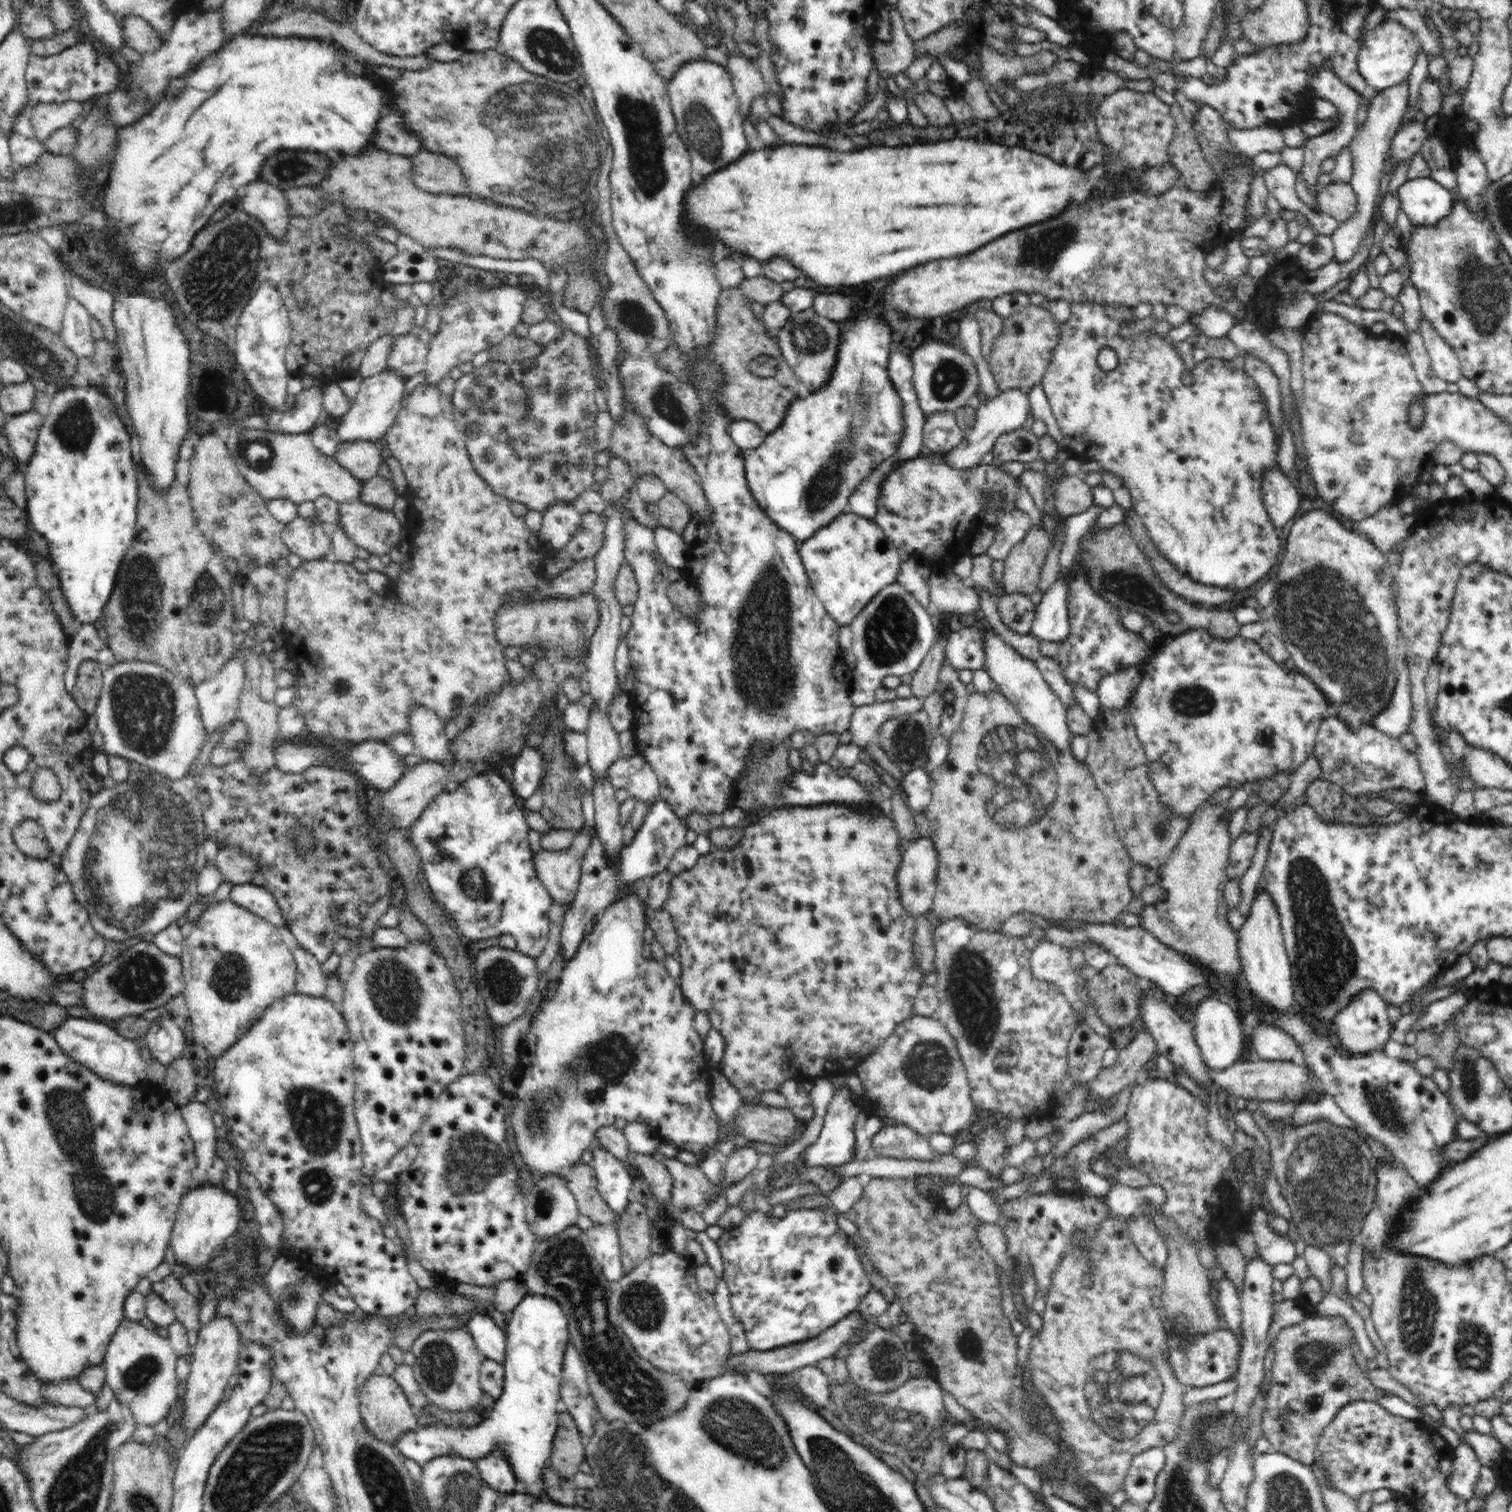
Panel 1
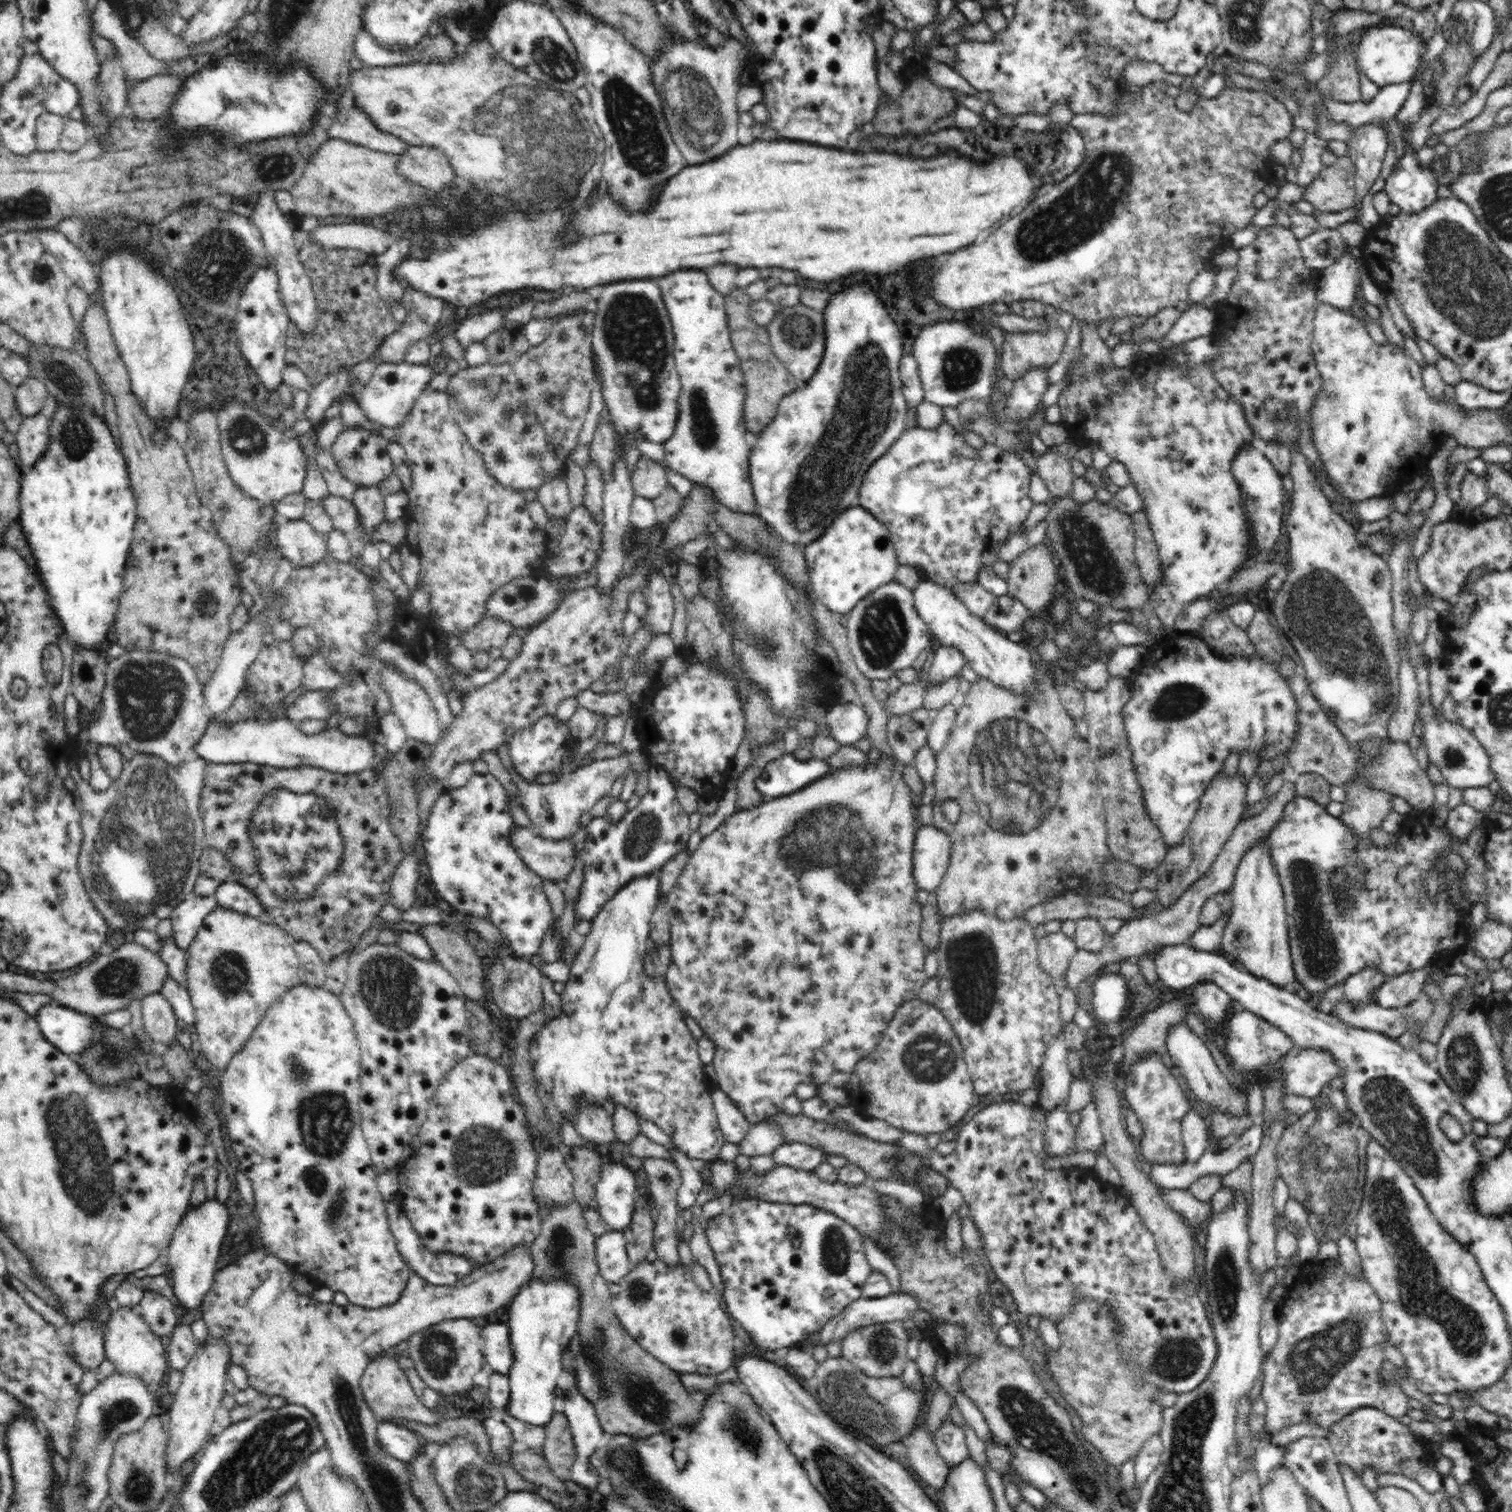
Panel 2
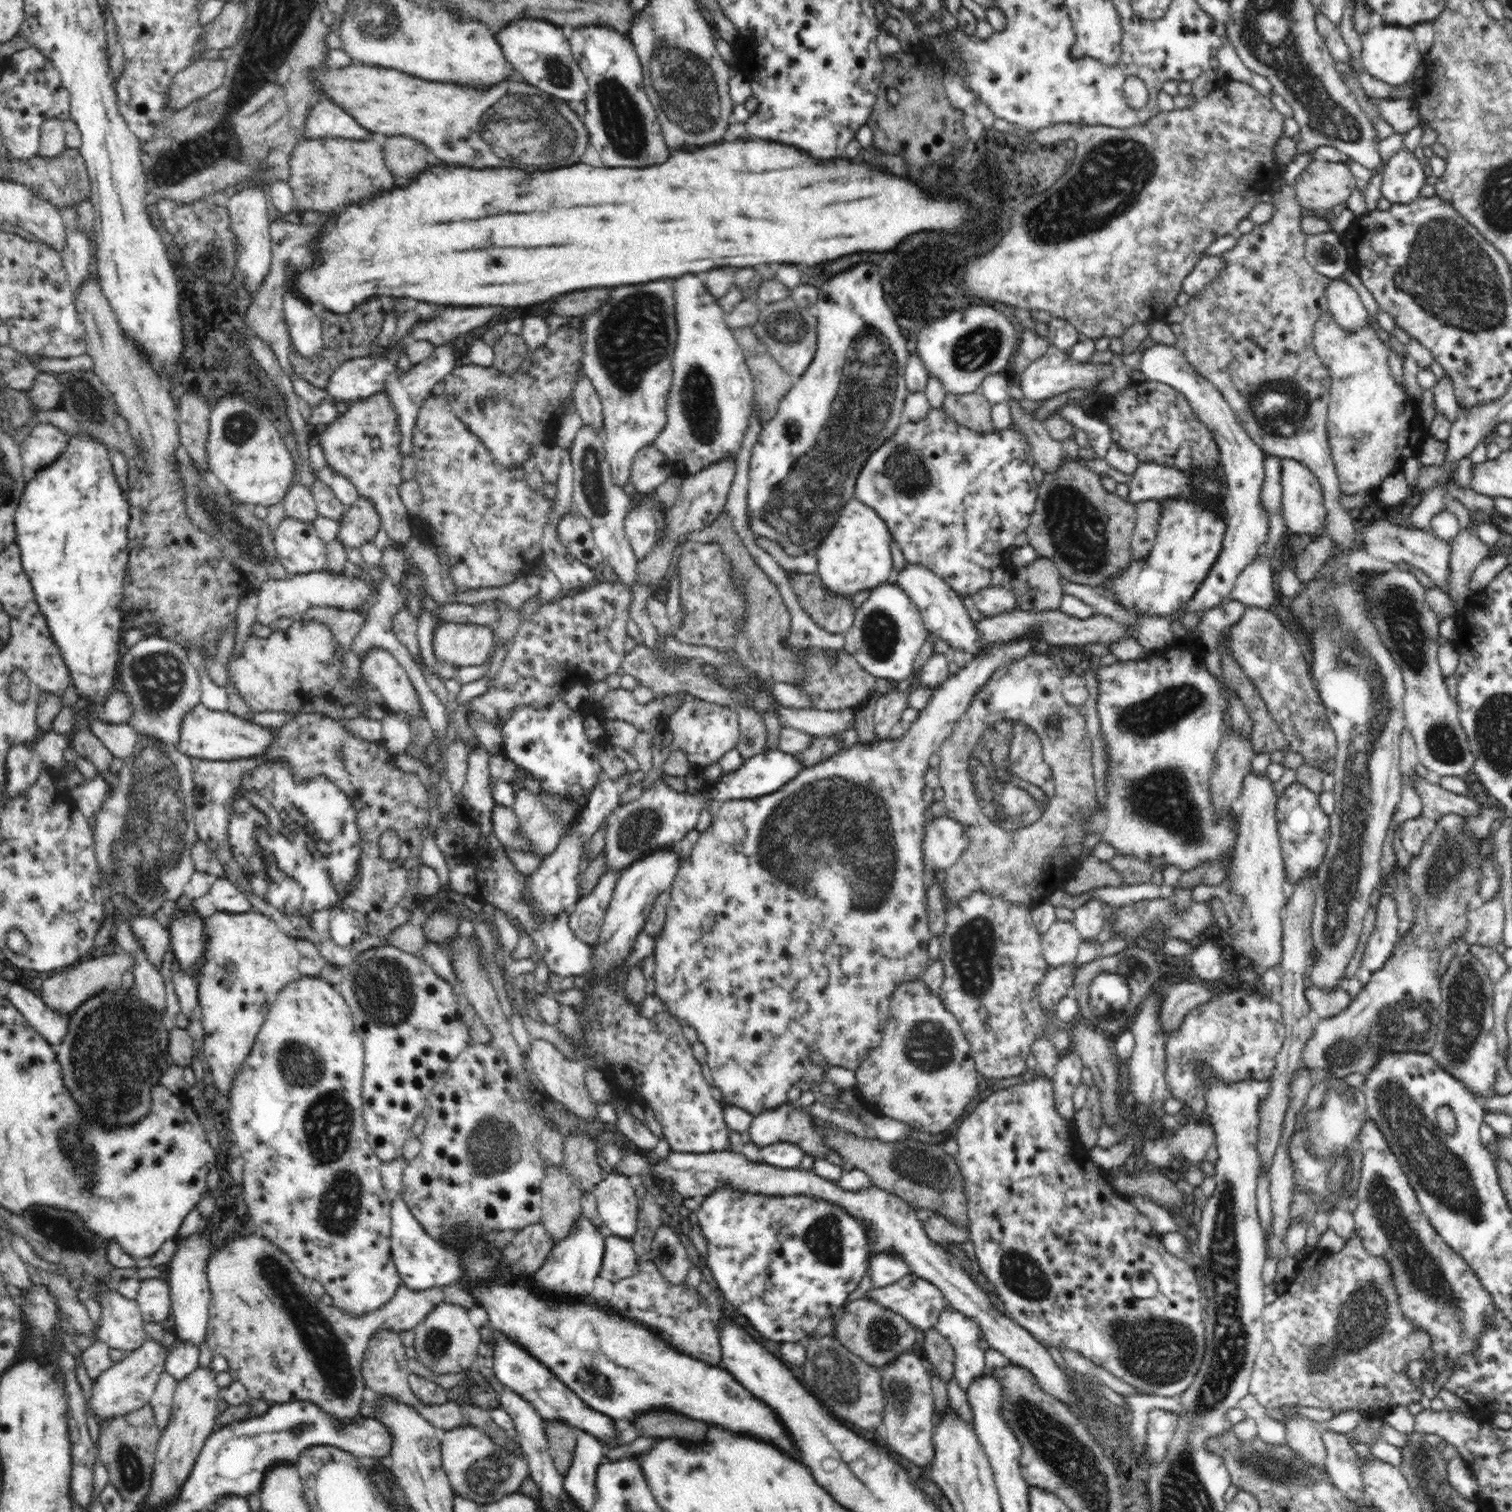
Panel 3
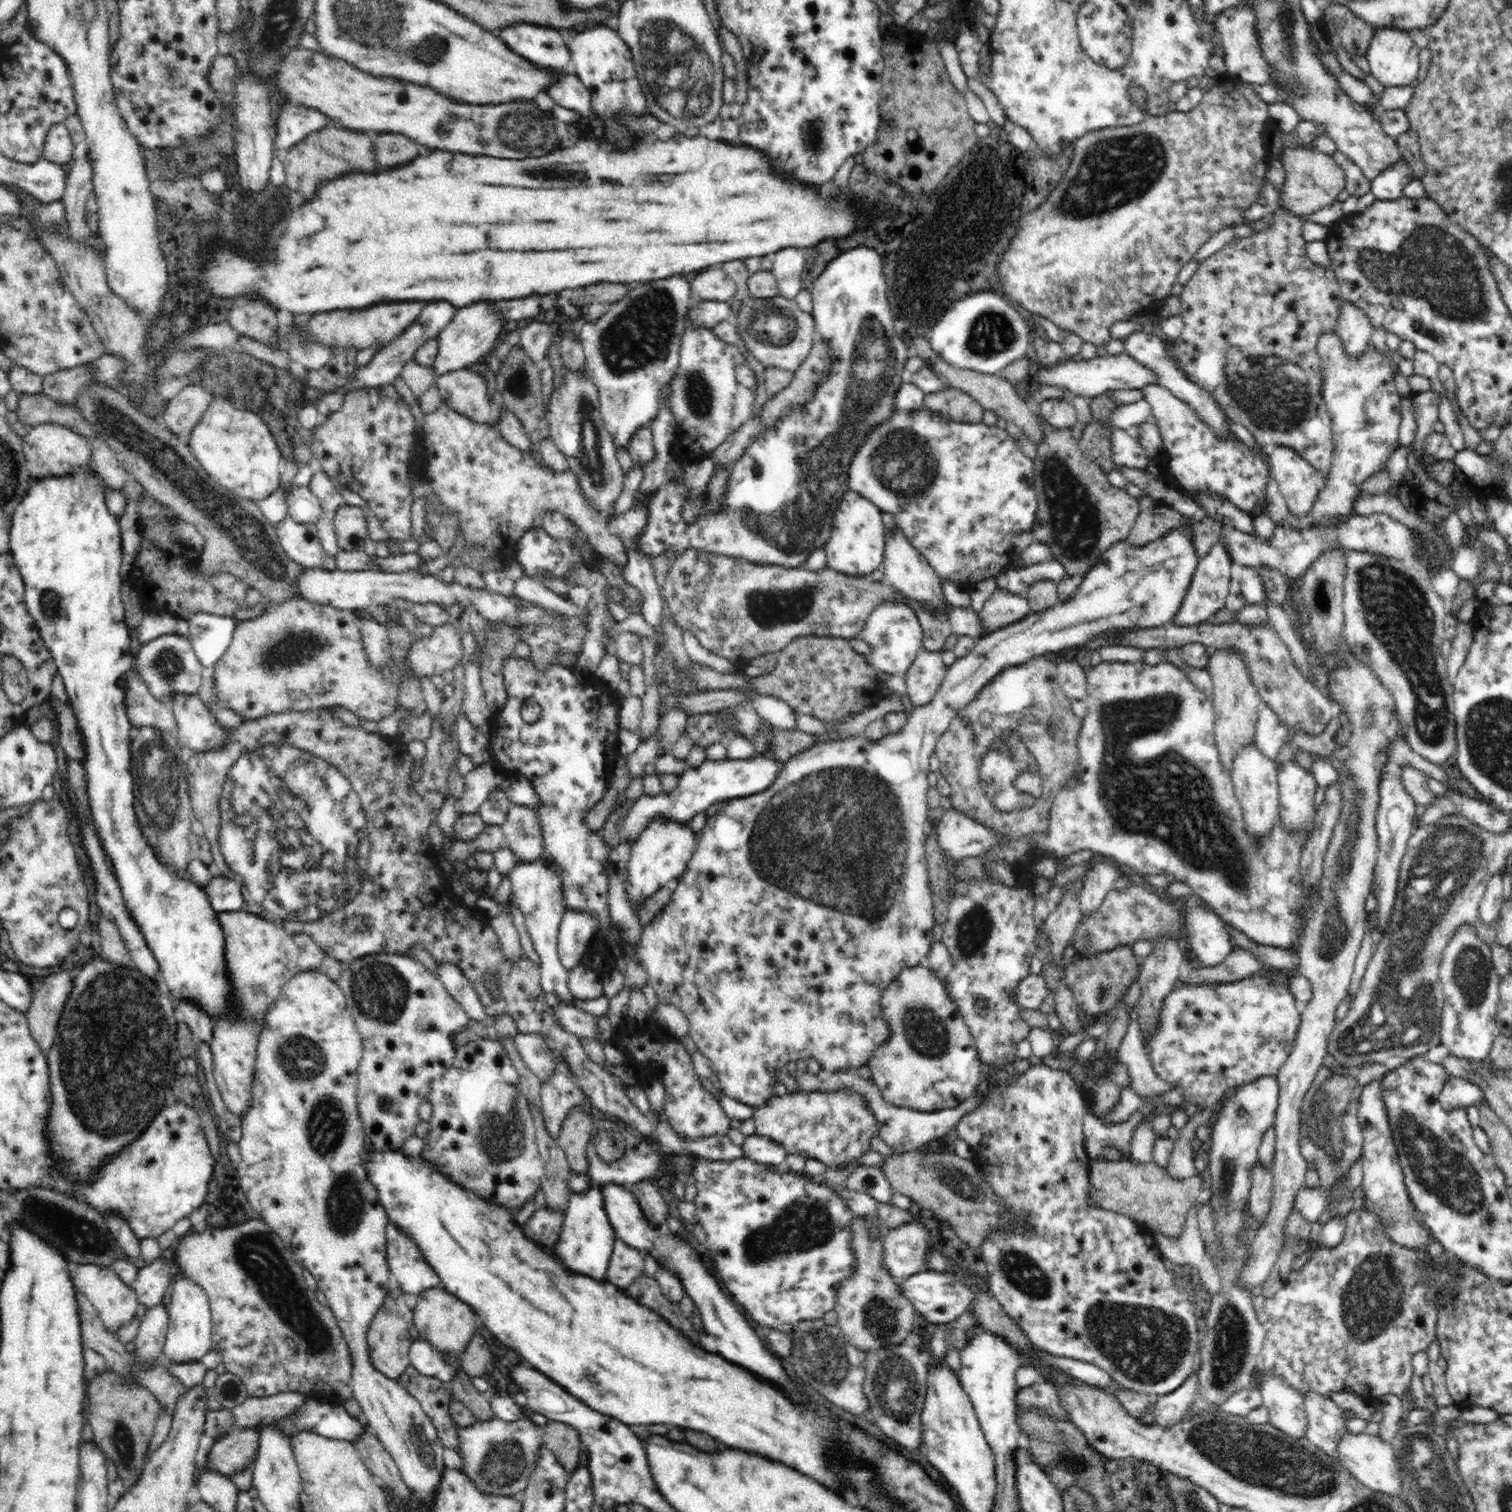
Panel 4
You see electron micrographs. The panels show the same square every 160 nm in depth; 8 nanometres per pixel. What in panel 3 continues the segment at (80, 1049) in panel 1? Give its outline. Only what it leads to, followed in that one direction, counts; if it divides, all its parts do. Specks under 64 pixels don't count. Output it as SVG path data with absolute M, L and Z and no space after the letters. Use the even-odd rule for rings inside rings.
M19 980L8 981L7 996L11 1004L26 1018L50 1044L60 1044L68 1034L70 1014L59 1014L46 1007L40 996L25 987Z

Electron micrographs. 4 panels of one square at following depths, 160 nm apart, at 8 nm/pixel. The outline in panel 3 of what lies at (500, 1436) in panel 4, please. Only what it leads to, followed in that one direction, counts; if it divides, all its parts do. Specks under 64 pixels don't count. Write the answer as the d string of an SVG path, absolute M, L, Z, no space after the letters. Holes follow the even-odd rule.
M466 1424L441 1432L441 1461L453 1493L478 1504L500 1501L508 1494L520 1493L522 1481L529 1476L524 1455L503 1450L486 1433Z

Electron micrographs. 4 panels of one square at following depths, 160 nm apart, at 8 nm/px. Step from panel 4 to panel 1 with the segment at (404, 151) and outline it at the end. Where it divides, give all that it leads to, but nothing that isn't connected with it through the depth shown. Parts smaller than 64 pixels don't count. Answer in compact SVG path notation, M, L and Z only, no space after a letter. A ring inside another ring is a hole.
M422 148L410 157L412 182L423 191L431 194L458 195L468 192L467 182L455 160L438 152Z

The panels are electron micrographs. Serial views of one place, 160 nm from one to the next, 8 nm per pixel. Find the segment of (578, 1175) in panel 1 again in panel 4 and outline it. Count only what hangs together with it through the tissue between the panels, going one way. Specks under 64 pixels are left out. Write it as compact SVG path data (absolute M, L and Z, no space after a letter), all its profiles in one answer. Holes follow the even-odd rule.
M574 1106L560 1126L560 1134L556 1138L559 1147L564 1151L569 1167L578 1174L588 1172L589 1160L586 1148L592 1141L594 1124L588 1113Z

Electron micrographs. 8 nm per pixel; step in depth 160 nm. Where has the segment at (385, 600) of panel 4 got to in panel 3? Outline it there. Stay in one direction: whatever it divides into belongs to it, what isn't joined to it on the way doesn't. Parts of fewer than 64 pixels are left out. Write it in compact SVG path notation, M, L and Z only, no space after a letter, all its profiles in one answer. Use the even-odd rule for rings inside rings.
M329 569L306 574L288 574L286 579L268 578L259 586L258 590L254 591L258 597L258 614L255 623L264 627L272 627L274 622L282 617L298 616L313 606L354 610L364 603L371 604L377 596L362 579L334 573Z

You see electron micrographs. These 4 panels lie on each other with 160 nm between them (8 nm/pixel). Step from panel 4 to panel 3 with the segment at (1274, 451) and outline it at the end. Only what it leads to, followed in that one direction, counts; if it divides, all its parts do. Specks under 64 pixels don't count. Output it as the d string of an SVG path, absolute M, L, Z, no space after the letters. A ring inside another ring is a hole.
M1282 458L1281 466L1281 510L1285 518L1285 524L1292 534L1304 534L1314 541L1322 536L1322 530L1326 527L1326 509L1324 509L1324 497L1322 497L1320 481L1304 464L1296 460Z

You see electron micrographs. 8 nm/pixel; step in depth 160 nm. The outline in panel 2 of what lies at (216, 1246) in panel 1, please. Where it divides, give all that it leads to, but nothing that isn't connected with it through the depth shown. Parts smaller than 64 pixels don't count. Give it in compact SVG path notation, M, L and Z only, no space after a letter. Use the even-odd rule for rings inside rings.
M216 1198L206 1200L198 1206L192 1207L184 1213L178 1228L174 1230L170 1244L166 1247L168 1255L169 1277L178 1303L184 1312L195 1312L200 1315L203 1298L208 1294L214 1282L216 1262L220 1258L222 1240L228 1232L230 1212L228 1207Z

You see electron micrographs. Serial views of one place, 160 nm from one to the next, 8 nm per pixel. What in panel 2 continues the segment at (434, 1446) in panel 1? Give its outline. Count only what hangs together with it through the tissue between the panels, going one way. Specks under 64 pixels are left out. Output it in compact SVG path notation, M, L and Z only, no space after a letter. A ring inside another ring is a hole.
M565 1278L532 1280L515 1294L508 1311L514 1362L507 1378L510 1417L528 1425L546 1427L556 1412L557 1388L564 1380L563 1356L577 1333L580 1297L577 1286ZM379 1422L377 1427L380 1447L399 1461L410 1463L424 1448L428 1441L420 1434L415 1434L394 1423Z

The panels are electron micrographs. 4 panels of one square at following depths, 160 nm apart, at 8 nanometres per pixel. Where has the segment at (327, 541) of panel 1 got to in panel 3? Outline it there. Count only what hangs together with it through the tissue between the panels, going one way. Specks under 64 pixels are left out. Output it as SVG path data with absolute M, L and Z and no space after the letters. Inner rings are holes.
M286 517L274 530L277 559L289 575L329 569L327 549L313 523Z

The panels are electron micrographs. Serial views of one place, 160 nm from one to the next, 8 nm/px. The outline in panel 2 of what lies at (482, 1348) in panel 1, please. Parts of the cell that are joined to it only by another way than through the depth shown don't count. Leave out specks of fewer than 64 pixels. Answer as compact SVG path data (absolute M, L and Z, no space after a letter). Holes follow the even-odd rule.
M482 1320L479 1323L485 1361L490 1364L494 1372L508 1376L514 1362L510 1331L504 1323L488 1323Z

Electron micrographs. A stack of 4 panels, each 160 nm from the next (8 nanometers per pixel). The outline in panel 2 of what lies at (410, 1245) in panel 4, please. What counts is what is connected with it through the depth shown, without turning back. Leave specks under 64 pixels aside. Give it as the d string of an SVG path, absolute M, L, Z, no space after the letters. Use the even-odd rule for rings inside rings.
M397 1199L385 1202L386 1218L390 1225L391 1234L396 1239L398 1253L402 1255L404 1262L408 1265L410 1272L420 1275L426 1282L433 1285L457 1284L458 1280L464 1278L470 1271L474 1270L473 1262L463 1256L448 1254L447 1252L431 1252L426 1250L419 1241L418 1233L414 1230L407 1214Z

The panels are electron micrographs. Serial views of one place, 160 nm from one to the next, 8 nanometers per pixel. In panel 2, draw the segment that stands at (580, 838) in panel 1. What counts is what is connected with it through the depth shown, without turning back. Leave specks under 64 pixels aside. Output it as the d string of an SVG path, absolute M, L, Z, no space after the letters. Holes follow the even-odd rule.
M515 825L510 832L510 841L531 872L555 885L566 881L579 858L574 855L574 843L570 838L542 838L534 834L532 828Z

